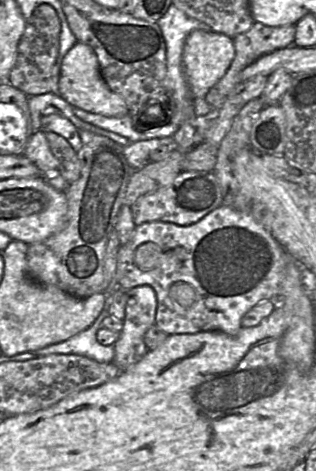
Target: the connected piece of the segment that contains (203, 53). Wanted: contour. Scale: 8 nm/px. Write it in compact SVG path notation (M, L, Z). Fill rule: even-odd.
M194 30L186 38L182 62L184 73L190 87L192 102L197 97L204 97L226 73L235 55L230 37L214 31Z

